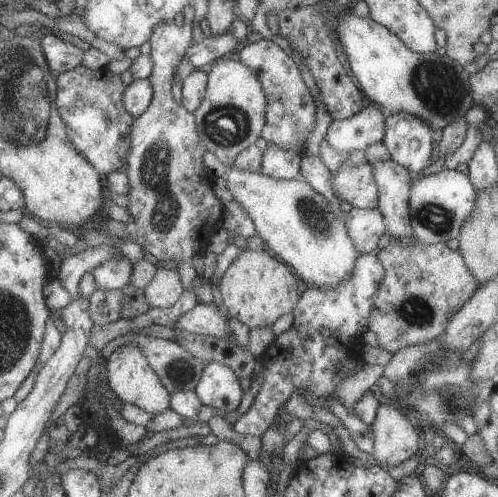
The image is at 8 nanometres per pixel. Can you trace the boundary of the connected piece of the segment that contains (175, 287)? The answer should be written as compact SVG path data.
M157 266L153 278L142 291L150 308L162 309L177 304L184 288L175 269Z

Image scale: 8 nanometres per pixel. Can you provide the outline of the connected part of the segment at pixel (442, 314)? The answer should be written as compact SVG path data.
M390 239L388 245L381 249L376 257L384 268L384 277L373 299L368 330L375 334L378 345L391 354L400 348L443 336L449 319L467 302L479 284L465 266L461 253L458 250L450 250L445 243L426 245L416 240L411 245L401 246L400 242Z

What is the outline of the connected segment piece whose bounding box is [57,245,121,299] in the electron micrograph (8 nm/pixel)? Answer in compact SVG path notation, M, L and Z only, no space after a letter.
M87 246L84 250L69 255L62 262L57 279L61 282L61 286L71 294L71 298L77 299L80 294L78 284L83 274L87 271L91 272L98 264L115 255L121 256L120 252L118 253L111 246Z

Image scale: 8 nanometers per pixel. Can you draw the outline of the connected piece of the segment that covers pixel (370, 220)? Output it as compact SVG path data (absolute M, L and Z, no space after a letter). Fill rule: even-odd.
M352 208L343 216L345 226L359 254L373 253L377 240L385 232L381 213L375 209Z

